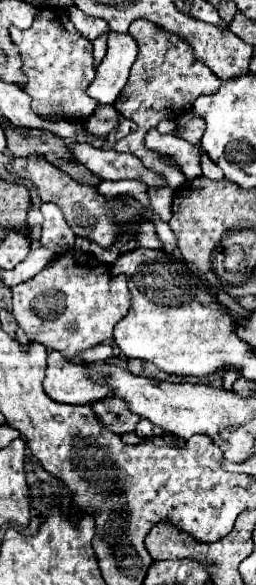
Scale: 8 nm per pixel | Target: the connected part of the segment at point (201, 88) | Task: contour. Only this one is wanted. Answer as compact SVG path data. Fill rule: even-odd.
M136 19L130 25L128 33L138 43L138 59L134 61L130 77L128 77L128 83L122 89L120 97L116 99L114 107L122 117L132 119L138 125L138 129L134 133L130 133L128 137L116 141L116 151L136 155L148 169L154 169L154 171L162 173L168 187L178 189L178 187L184 185L186 177L182 175L182 171L178 167L170 165L158 153L150 151L144 145L144 137L160 121L164 121L164 119L176 121L178 117L188 113L192 109L194 101L198 99L198 95L216 93L218 87L222 85L222 81L206 65L196 61L192 47L180 35L170 33L166 29L160 29L160 27L156 27L154 23L150 23L146 19Z

